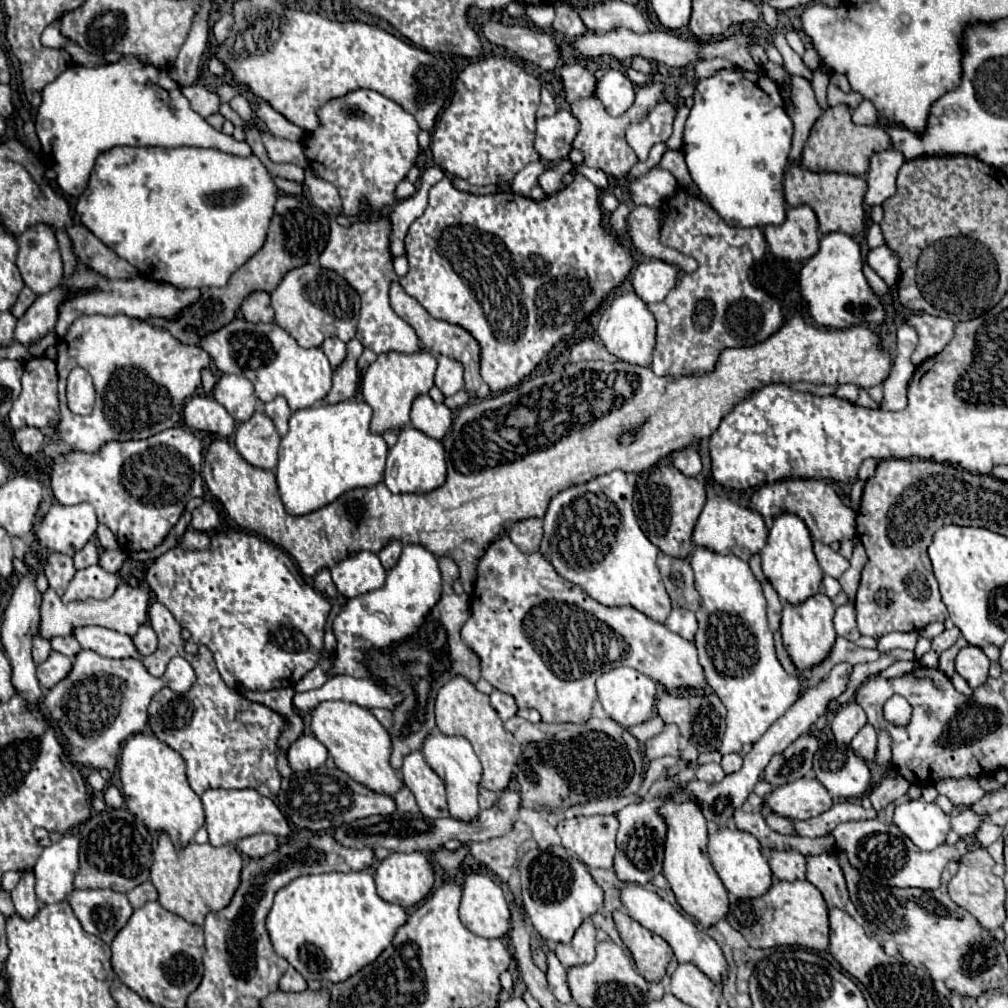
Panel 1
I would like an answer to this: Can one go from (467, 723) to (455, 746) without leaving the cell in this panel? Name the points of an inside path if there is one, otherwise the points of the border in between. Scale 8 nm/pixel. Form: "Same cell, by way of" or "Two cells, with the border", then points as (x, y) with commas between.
Two cells, with the border (436, 727), (444, 735), (462, 736), (470, 741), (474, 748), (474, 753), (476, 753), (482, 764), (483, 771), (480, 786)

